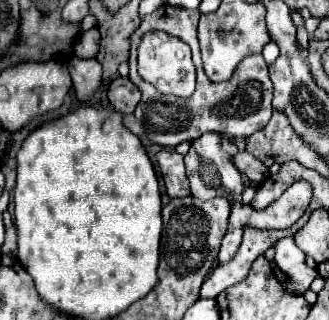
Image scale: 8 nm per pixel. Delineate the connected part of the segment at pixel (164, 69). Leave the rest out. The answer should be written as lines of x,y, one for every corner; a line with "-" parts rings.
154,31
152,33
152,57
150,57
150,45
148,35
142,39
142,45
138,49
138,73
144,81
152,83
158,91
168,95
182,95
190,97
194,93
194,63
190,57
190,47
186,47
178,37
172,37
168,33

